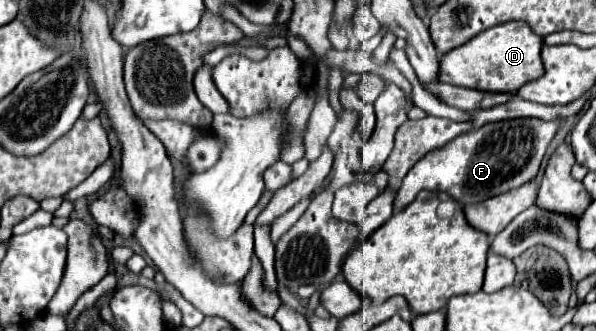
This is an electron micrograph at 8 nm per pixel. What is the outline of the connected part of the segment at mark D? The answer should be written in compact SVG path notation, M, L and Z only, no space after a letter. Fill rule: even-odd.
M513 21L491 27L481 35L475 35L469 43L449 51L441 57L439 81L481 91L509 91L515 93L521 85L541 77L545 73L541 63L543 37L533 35L527 23Z

